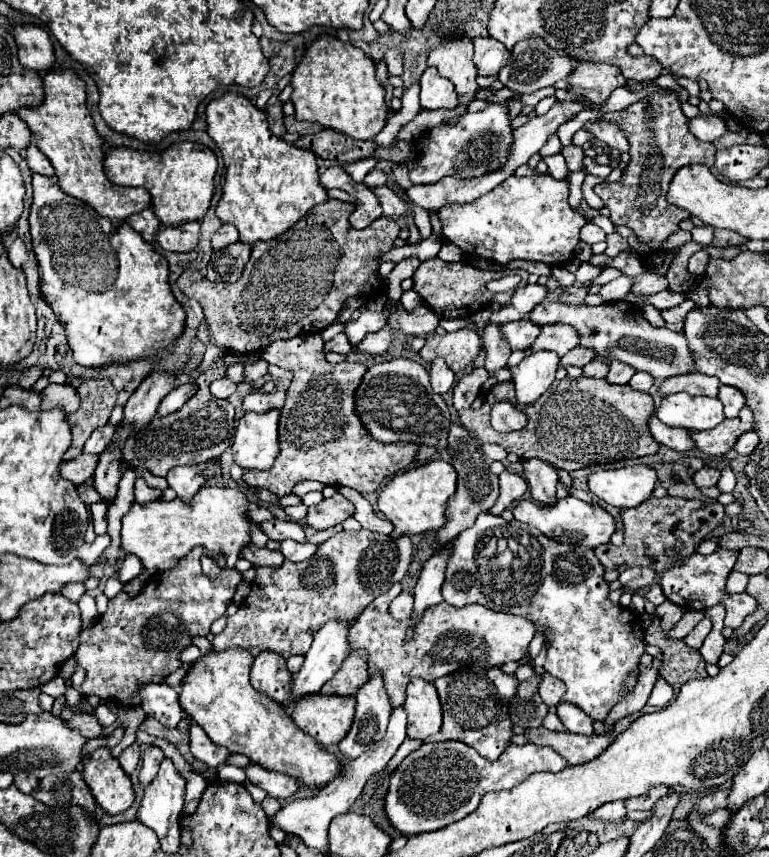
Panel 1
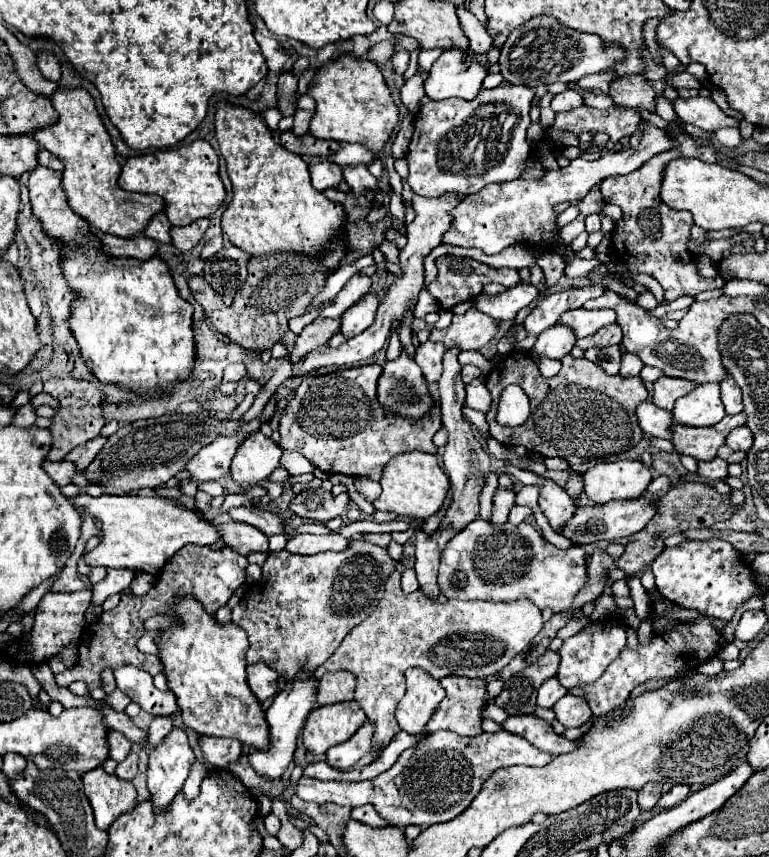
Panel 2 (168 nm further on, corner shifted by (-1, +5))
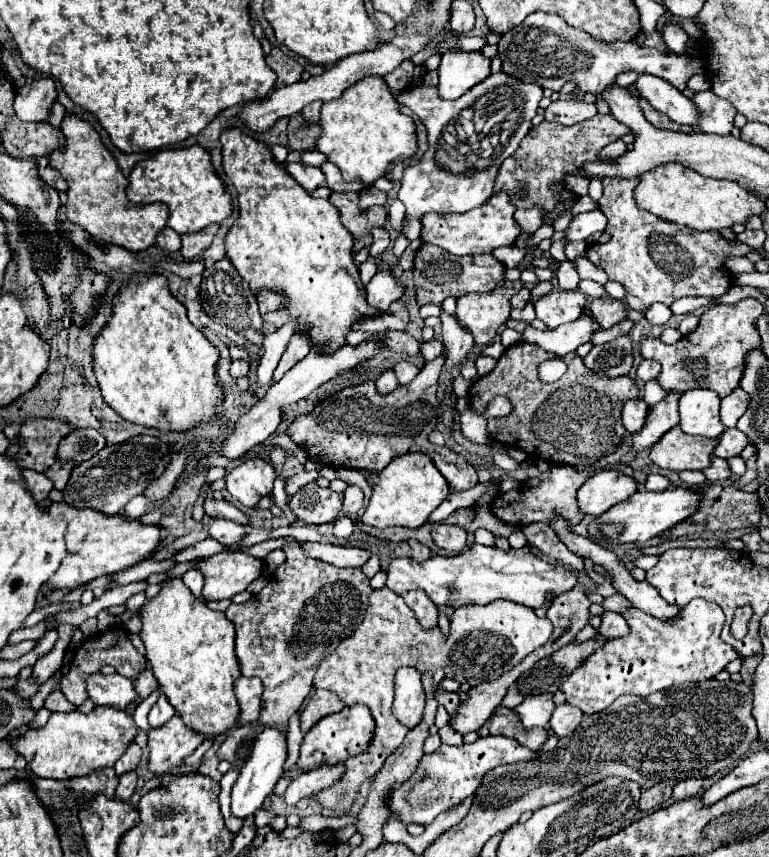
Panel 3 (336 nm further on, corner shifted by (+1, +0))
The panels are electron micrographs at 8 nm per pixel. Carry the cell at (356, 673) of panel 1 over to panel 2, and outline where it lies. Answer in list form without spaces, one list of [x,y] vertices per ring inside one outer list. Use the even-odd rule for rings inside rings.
[[[347,671],[325,673],[317,685],[317,707],[351,701],[355,691],[355,677]]]

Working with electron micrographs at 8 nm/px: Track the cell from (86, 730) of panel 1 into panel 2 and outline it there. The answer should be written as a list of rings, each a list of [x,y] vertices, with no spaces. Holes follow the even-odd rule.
[[[109,731],[109,755],[111,755],[111,759],[121,763],[123,757],[127,757],[131,753],[131,747],[133,747],[133,743],[125,735],[121,735],[119,731]]]

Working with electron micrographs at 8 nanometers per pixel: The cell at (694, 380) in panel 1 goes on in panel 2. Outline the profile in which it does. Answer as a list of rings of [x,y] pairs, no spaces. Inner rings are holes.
[[[661,377],[655,383],[653,389],[653,403],[661,409],[673,411],[673,403],[677,397],[687,395],[691,389],[695,387],[695,383],[687,381],[687,379],[673,379],[673,377]]]

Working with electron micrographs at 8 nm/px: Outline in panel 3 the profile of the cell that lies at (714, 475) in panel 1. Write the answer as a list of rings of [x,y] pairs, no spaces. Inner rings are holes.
[[[713,456],[711,458],[711,466],[705,468],[703,474],[707,476],[709,482],[723,482],[723,480],[727,480],[731,476],[731,470],[729,470],[727,460],[721,460],[721,458]]]

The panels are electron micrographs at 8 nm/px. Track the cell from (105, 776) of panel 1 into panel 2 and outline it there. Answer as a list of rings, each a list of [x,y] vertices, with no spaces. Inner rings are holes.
[[[101,769],[87,771],[81,779],[85,785],[83,793],[93,807],[95,825],[101,831],[107,831],[119,815],[135,809],[137,793],[133,783],[119,781],[115,775],[107,775]]]

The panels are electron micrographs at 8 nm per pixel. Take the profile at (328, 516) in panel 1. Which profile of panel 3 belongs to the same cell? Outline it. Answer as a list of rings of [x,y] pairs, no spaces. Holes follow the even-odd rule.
[[[317,484],[301,486],[299,492],[289,500],[291,512],[305,524],[325,524],[335,522],[343,506],[343,496],[321,488]]]

